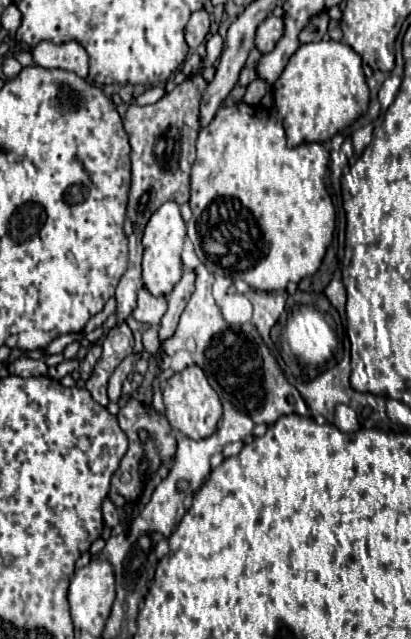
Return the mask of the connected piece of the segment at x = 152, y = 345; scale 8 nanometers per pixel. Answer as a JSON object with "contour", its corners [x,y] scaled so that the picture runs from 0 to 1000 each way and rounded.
{"contour":[[[360,513],[345,523],[345,538],[350,538],[350,548],[360,554],[375,554],[384,548],[384,516],[380,513]]]}

